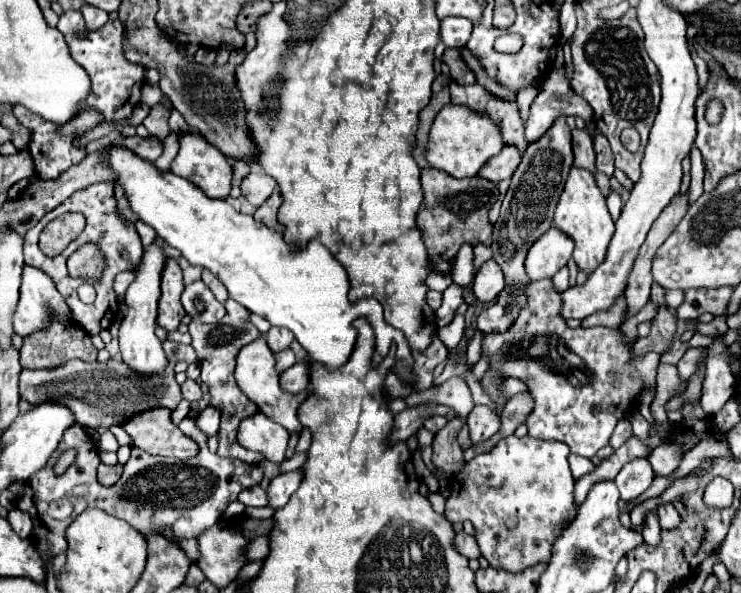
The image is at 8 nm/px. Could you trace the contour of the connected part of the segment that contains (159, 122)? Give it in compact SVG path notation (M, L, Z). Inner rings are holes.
M157 104L151 108L149 116L143 120L143 126L149 130L149 134L163 140L171 132L167 120L169 120L169 110L165 110L161 104Z

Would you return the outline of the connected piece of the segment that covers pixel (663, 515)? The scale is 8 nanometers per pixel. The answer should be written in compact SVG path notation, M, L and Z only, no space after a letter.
M663 504L657 508L657 518L663 530L675 530L681 524L681 516L673 504Z

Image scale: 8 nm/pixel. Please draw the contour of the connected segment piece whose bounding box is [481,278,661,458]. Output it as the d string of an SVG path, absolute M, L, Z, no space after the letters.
M537 280L527 288L527 308L521 310L515 324L501 334L483 334L481 340L481 356L489 358L489 370L513 376L525 382L529 394L535 400L535 408L527 418L529 436L541 440L559 440L565 442L573 454L593 458L597 450L609 444L609 438L619 420L631 412L631 408L639 402L639 396L649 392L655 386L659 354L649 352L645 356L633 356L633 342L625 342L625 334L621 328L569 328L561 318L561 292L553 288L553 280Z

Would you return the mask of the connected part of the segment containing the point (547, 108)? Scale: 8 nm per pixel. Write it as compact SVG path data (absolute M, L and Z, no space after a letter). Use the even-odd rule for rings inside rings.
M565 70L549 74L549 88L545 86L529 108L529 118L525 124L525 138L529 142L541 138L561 112L567 116L581 116L583 120L593 118L593 108L589 108L587 100L573 94L563 72Z

